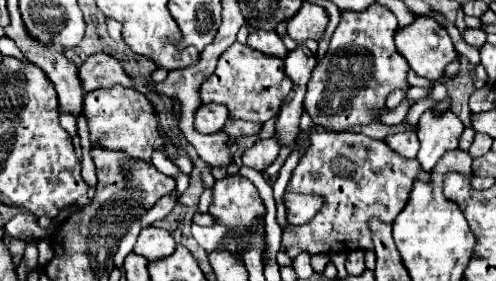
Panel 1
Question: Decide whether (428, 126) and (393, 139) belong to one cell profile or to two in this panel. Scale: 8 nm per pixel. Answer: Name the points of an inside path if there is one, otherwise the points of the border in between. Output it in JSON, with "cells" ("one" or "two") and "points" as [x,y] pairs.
{"cells":"two","points":[[416,132],[420,143],[420,149],[417,155],[417,159]]}

